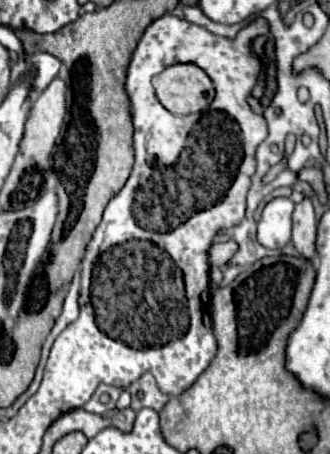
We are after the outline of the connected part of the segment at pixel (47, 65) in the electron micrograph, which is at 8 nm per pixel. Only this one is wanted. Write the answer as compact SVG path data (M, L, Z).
M36 53L28 59L28 63L34 65L34 69L36 69L36 77L34 77L34 83L32 83L36 91L42 91L44 87L48 87L48 83L58 75L60 65L62 65L50 53Z

